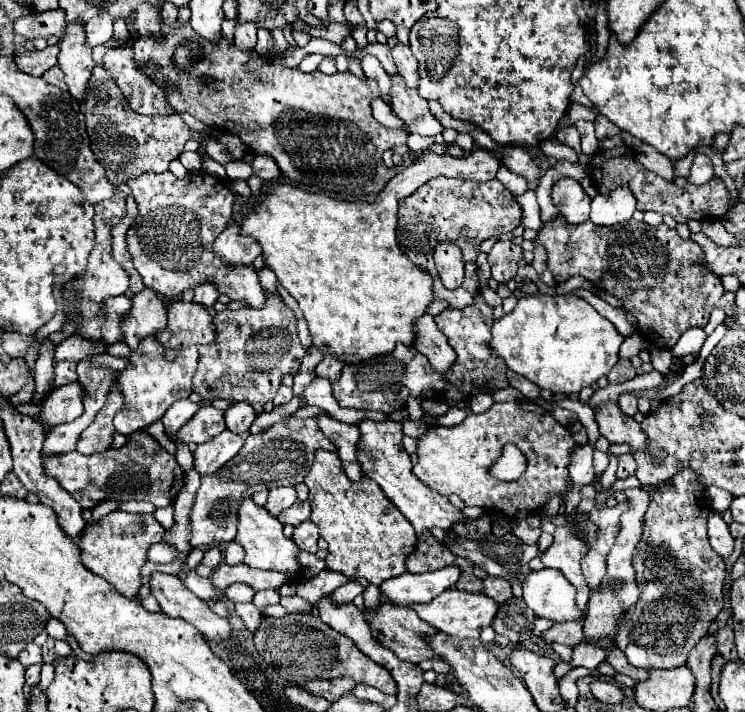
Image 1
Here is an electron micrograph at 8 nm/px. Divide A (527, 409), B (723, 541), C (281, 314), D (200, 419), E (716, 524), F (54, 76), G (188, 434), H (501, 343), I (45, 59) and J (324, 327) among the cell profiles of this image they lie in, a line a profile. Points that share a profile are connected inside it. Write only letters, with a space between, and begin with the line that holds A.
A
B E
C
D G
F
H
I
J

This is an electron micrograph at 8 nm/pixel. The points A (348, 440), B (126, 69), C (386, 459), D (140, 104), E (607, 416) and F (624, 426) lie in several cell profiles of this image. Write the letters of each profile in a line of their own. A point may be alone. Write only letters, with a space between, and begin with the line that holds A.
A
B D
C
E F

